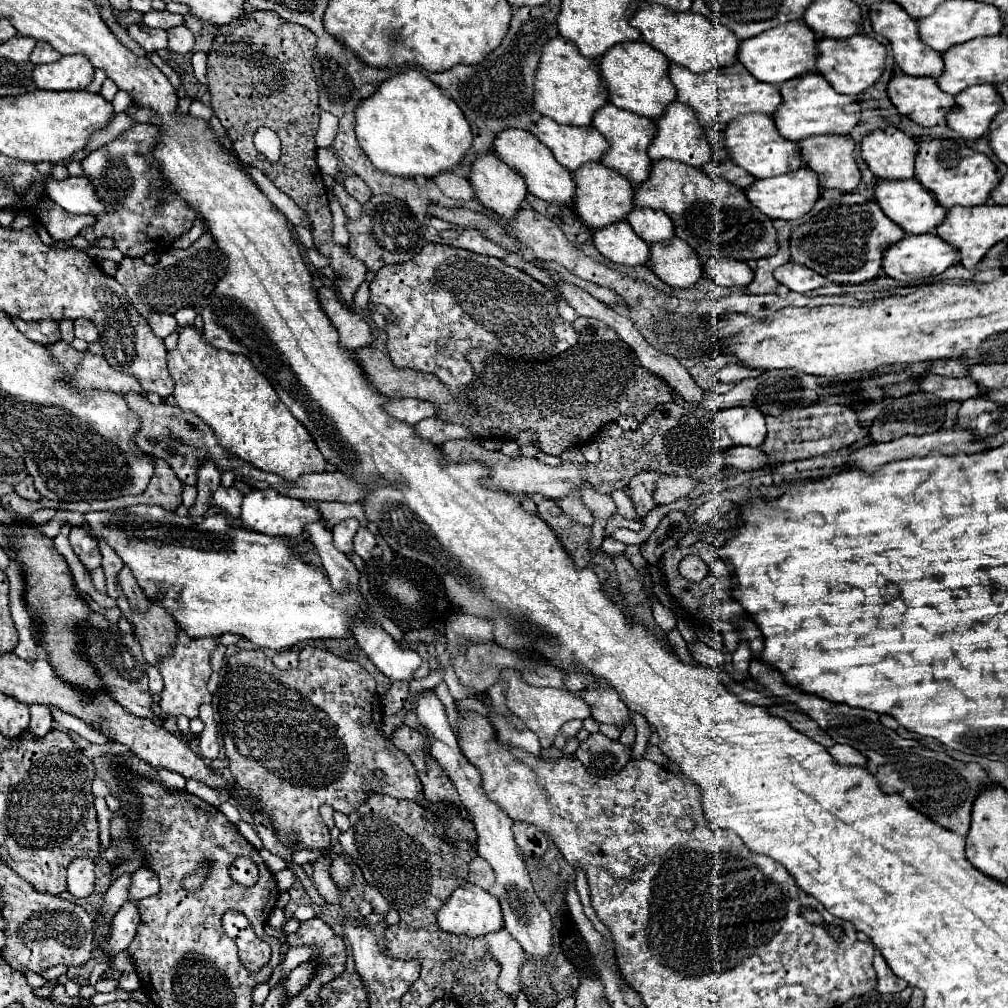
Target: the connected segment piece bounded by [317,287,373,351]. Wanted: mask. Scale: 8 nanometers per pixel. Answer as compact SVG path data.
M327 287L317 289L317 295L319 295L321 309L331 319L331 323L339 333L339 345L343 345L343 349L353 351L373 341L373 323L369 317L363 319L353 309L341 305L337 295Z

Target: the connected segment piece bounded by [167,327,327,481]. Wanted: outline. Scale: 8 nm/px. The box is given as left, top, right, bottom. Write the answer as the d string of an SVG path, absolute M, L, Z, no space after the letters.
M183 327L177 347L169 351L167 369L175 381L173 397L177 405L203 419L223 449L285 481L297 481L303 475L325 471L327 461L309 431L293 417L271 383L247 357L215 349L203 341L201 331Z

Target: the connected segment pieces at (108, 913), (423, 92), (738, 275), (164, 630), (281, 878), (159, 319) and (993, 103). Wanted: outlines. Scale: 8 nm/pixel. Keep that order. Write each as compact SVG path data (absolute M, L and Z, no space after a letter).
M123 873L117 881L111 883L111 887L105 893L105 923L109 923L113 919L113 915L119 911L119 907L127 901L129 897L129 885L131 885L131 873Z
M407 69L387 81L377 91L359 103L355 111L357 141L371 163L395 177L427 177L453 171L469 151L473 133L463 117L463 111L441 93L421 71Z
M719 257L719 259L709 259L705 263L705 273L719 285L725 287L747 287L755 273L753 269L745 263L745 261L735 261L735 259L727 259L727 257Z
M151 603L145 613L137 609L133 613L133 635L141 643L143 655L151 665L157 665L159 657L171 653L171 645L177 637L177 625L173 617L161 607Z
M283 869L283 871L275 873L275 881L277 881L277 885L279 885L281 891L287 891L297 881L297 875L291 869Z
M161 313L161 315L153 315L153 317L149 319L149 325L151 325L153 333L155 333L157 337L161 337L161 339L165 339L167 335L171 335L173 331L179 329L175 317L173 317L173 315L165 315L165 313Z
M973 85L955 97L955 109L947 115L947 125L965 141L981 139L993 117L1005 107L995 85Z

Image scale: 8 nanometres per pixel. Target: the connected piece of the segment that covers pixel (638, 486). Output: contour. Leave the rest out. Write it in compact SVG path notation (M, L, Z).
M643 471L643 473L637 473L629 487L631 487L631 497L633 497L633 505L635 505L635 511L641 519L645 519L649 515L649 511L653 511L655 507L659 507L655 503L655 483L657 479L661 477L659 471Z

